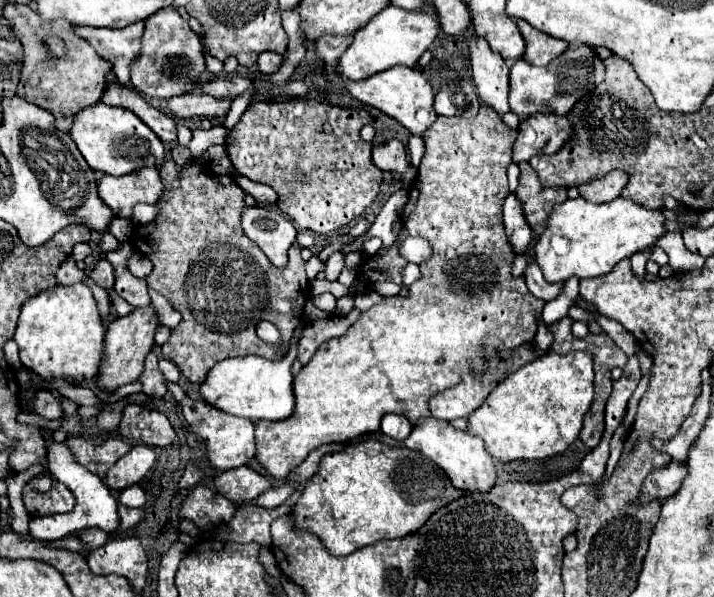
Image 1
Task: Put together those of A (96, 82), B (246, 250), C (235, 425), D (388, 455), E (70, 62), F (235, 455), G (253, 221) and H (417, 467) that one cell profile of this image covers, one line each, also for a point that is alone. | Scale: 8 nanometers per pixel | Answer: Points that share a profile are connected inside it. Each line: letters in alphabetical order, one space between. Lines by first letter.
A E
B
C F
D H
G

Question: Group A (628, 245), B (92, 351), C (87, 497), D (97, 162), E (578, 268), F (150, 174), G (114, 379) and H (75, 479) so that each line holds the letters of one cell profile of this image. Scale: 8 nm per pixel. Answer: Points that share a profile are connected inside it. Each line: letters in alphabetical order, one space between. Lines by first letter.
A E
B
C H
D
F
G

